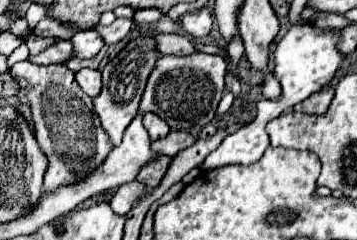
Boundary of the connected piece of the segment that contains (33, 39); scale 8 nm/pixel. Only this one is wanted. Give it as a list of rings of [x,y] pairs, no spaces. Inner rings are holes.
[[[30,34],[30,38],[26,40],[26,44],[28,44],[28,48],[30,48],[30,54],[38,54],[42,48],[50,46],[52,42],[56,42],[56,38],[40,38],[40,36],[36,36],[36,34]]]

